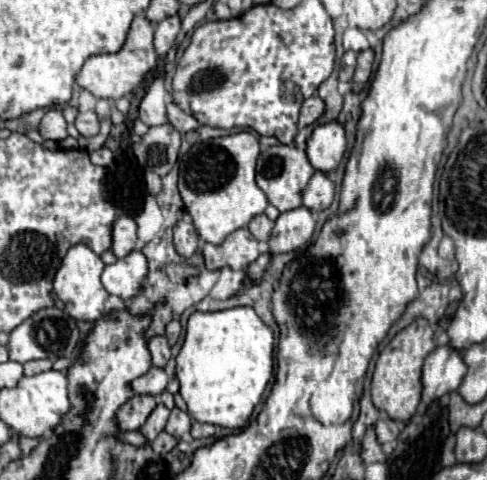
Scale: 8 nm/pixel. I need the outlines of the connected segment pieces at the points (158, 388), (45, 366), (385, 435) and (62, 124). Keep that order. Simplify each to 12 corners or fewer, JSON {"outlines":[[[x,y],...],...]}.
{"outlines":[[[150,368],[132,380],[134,394],[158,396],[166,390],[168,376],[162,368]],[[30,360],[22,374],[34,376],[52,368],[52,360]],[[380,418],[376,436],[380,444],[398,438],[398,426],[390,418]],[[48,110],[38,132],[44,140],[68,136],[60,110]]]}

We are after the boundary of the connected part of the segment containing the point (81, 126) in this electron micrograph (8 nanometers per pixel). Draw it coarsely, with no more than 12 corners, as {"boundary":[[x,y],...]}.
{"boundary":[[80,112],[76,128],[82,136],[96,136],[100,120],[96,112]]}

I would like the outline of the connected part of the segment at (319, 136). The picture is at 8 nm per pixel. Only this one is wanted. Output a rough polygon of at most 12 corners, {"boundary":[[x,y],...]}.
{"boundary":[[338,120],[312,130],[306,154],[316,170],[330,172],[346,152]]}

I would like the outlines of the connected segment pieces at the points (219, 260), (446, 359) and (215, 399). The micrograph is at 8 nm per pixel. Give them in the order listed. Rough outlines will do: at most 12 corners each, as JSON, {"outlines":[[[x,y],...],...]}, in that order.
{"outlines":[[[248,228],[206,244],[208,270],[244,270],[260,256]],[[436,346],[422,370],[422,404],[456,390],[468,366]],[[252,308],[194,312],[176,378],[196,422],[244,428],[272,376]]]}

